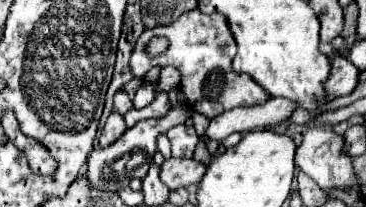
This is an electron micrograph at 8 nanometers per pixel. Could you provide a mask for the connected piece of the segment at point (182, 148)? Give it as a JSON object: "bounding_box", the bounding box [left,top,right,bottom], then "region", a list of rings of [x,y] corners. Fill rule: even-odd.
{"bounding_box":[167,125,199,157],"region":[[[177,125],[167,133],[169,141],[171,141],[171,149],[173,149],[173,157],[191,157],[193,149],[199,141],[195,127],[187,127],[187,125]]]}

